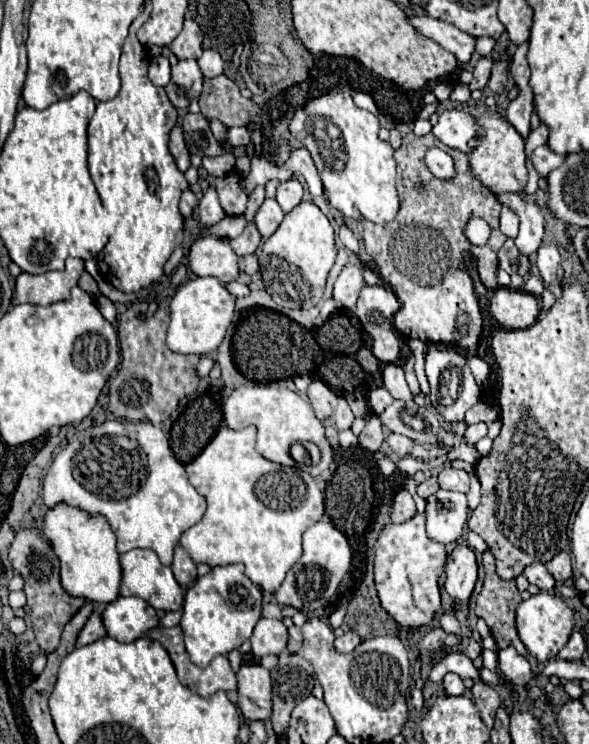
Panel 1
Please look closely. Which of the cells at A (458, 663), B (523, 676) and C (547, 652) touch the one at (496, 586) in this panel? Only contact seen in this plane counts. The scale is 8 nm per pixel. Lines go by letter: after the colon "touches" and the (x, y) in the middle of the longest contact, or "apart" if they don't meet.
A: apart
B: touches (514, 649)
C: touches (517, 629)

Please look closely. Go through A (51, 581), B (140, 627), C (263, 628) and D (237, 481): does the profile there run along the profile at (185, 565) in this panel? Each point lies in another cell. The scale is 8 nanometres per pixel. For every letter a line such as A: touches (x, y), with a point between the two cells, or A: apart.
A: apart
B: apart
C: apart
D: touches (188, 553)

